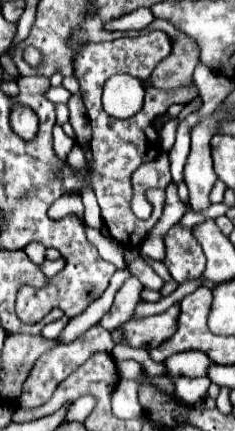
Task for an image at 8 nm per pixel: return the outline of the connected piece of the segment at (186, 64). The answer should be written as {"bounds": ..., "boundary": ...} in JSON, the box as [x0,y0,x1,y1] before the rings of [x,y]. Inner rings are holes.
{"bounds":[143,19,199,89],"boundary":[[[153,19],[153,23],[149,23],[143,31],[153,31],[153,29],[161,29],[173,39],[173,53],[171,57],[167,57],[157,65],[149,83],[161,89],[165,89],[167,85],[175,87],[189,85],[193,79],[193,69],[199,61],[197,43],[189,35],[179,31],[175,25],[171,25],[167,19]]]}

